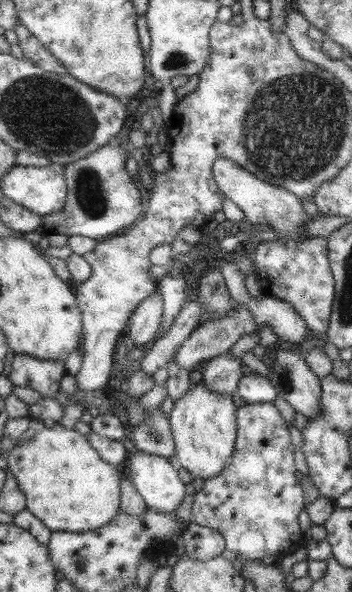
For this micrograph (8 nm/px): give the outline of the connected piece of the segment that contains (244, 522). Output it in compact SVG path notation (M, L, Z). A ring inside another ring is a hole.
M273 402L245 404L238 407L236 450L225 469L217 476L207 479L194 496L191 511L192 522L210 527L224 535L228 555L238 556L241 560L261 560L270 555L279 555L291 547L305 547L299 515L306 509L303 487L297 477L295 451L287 421Z

